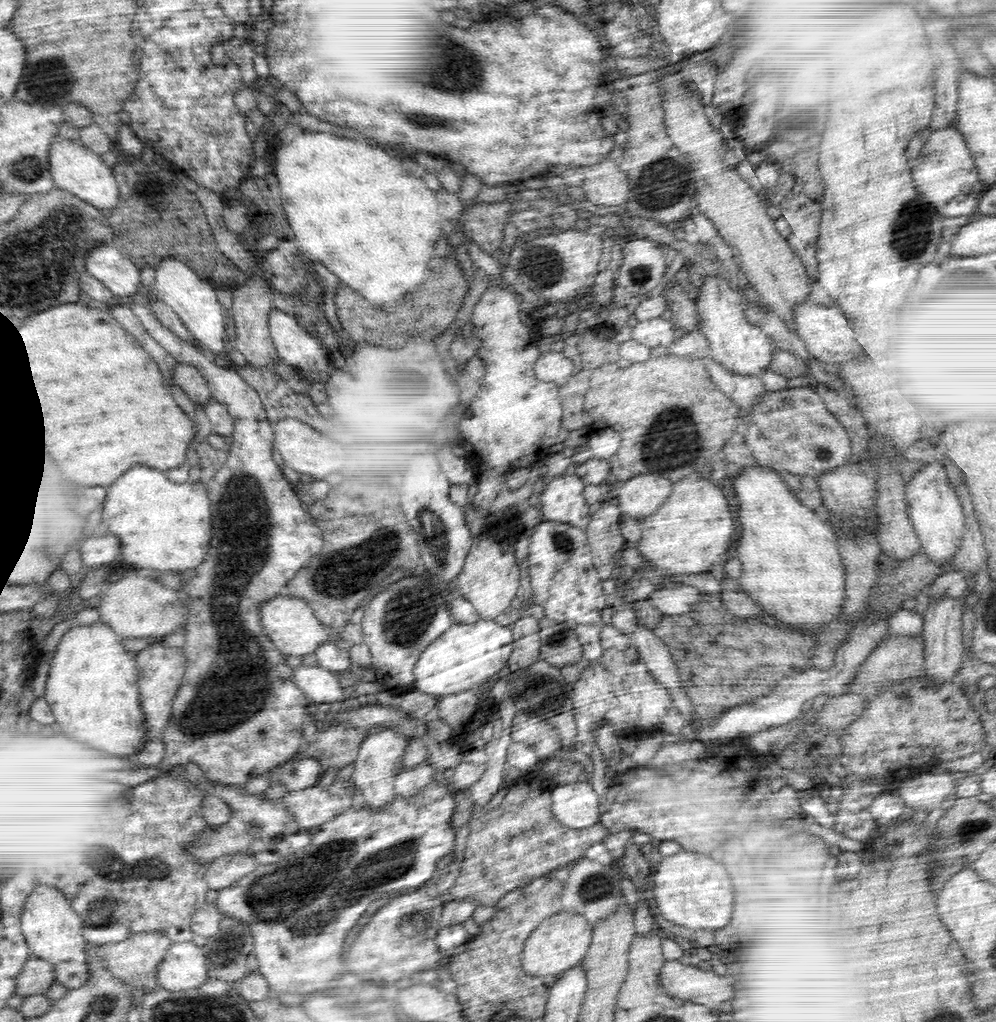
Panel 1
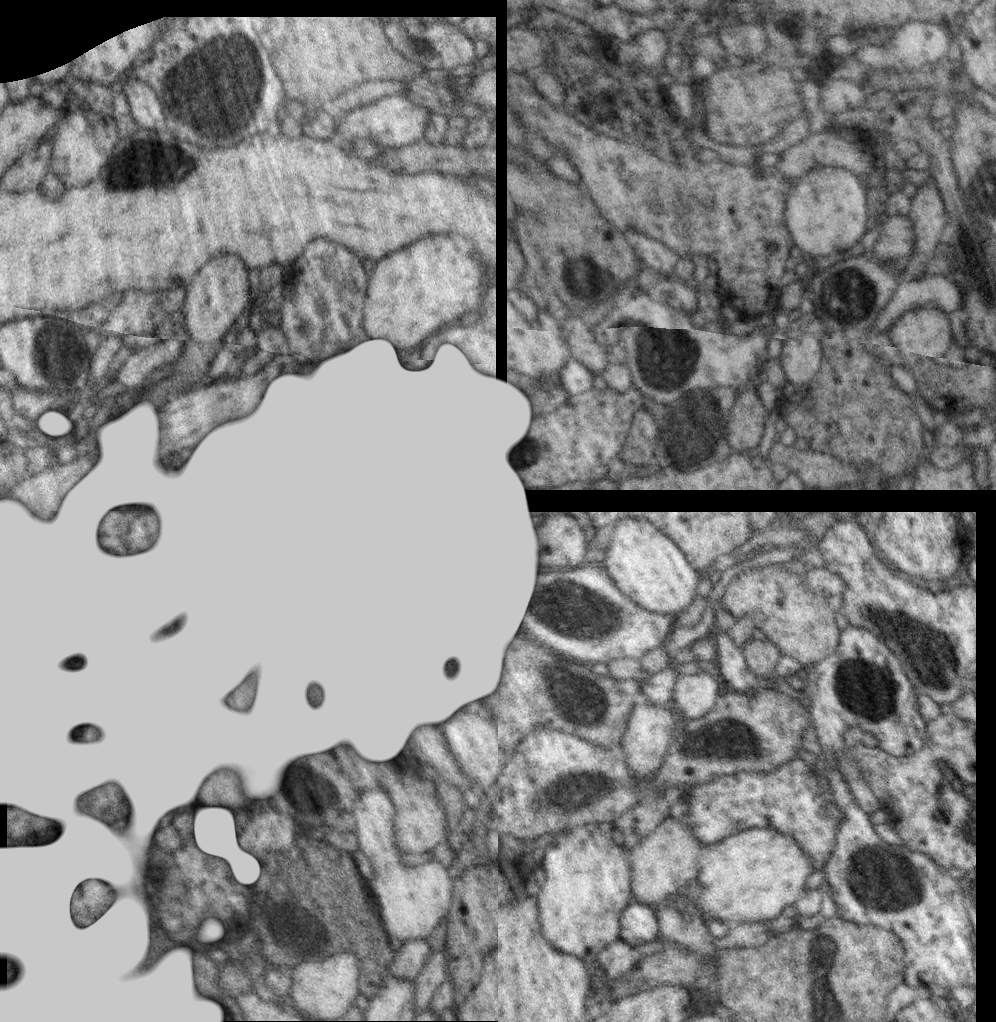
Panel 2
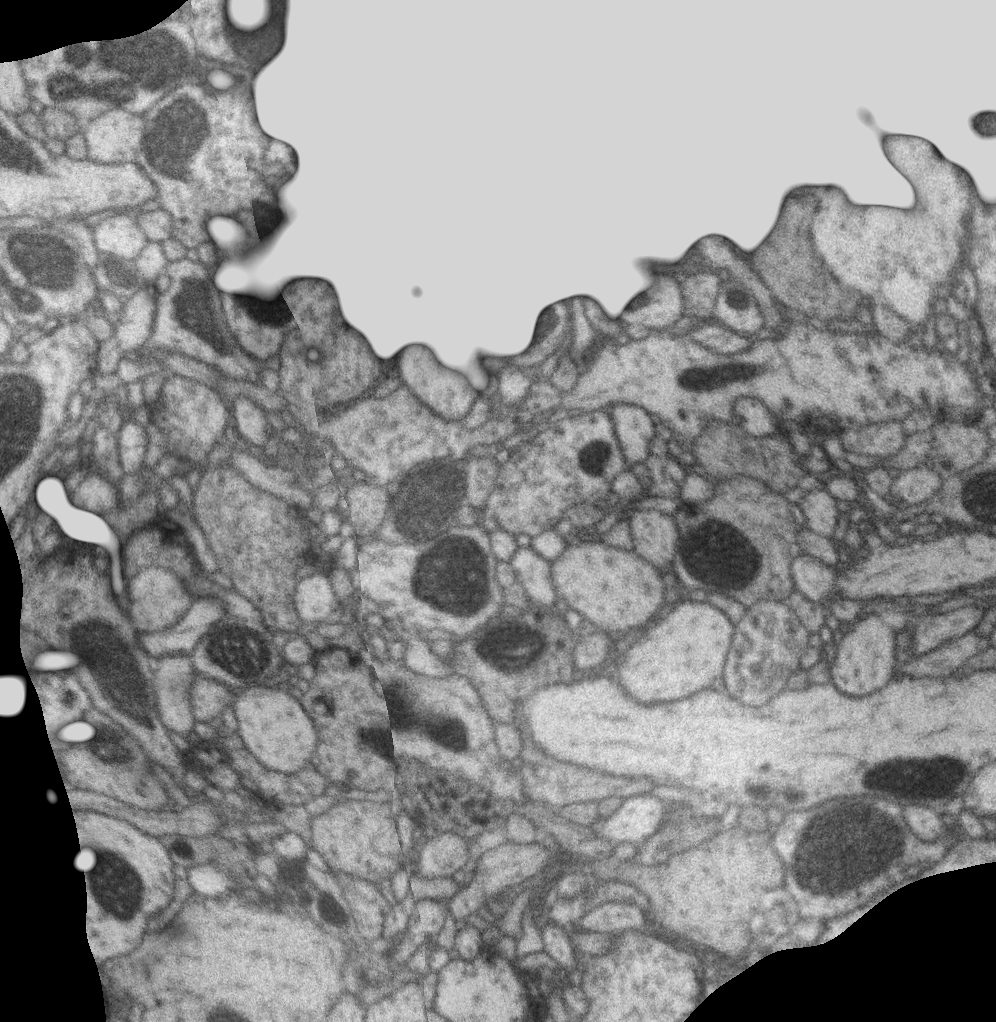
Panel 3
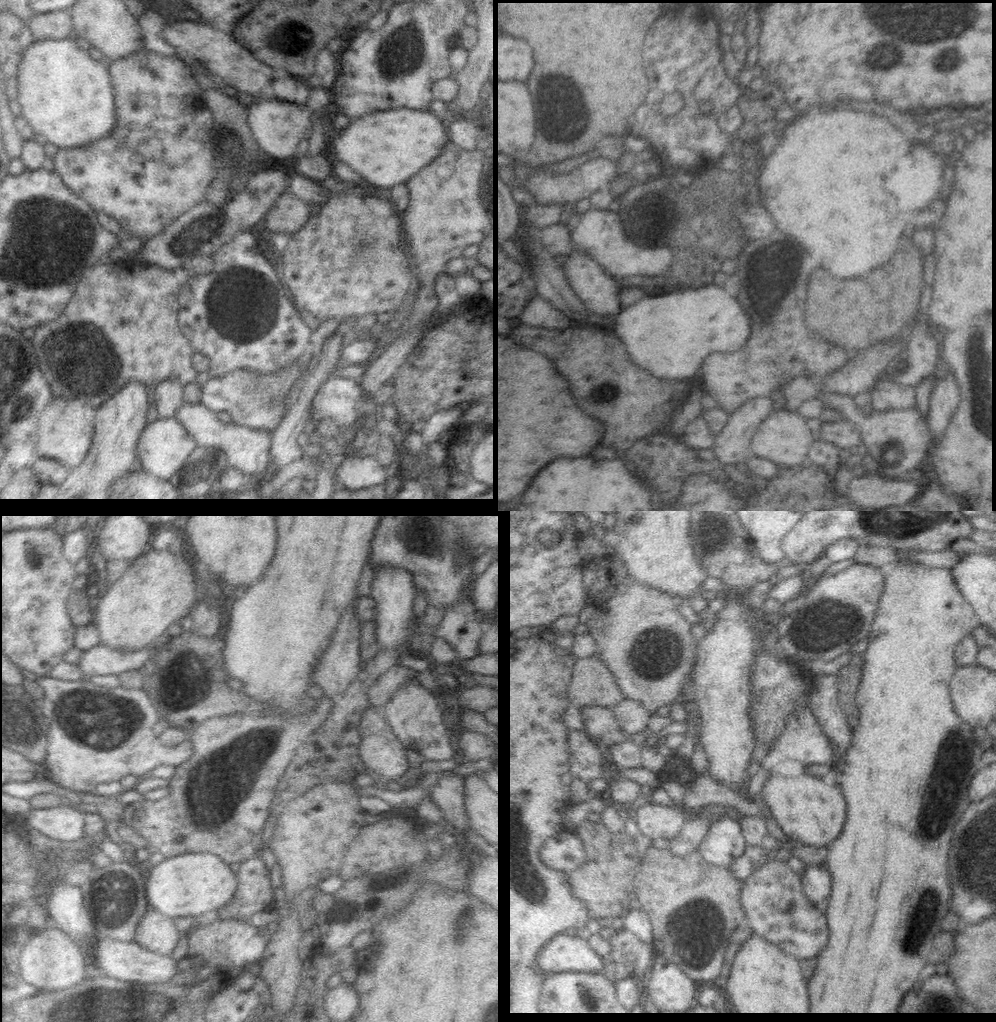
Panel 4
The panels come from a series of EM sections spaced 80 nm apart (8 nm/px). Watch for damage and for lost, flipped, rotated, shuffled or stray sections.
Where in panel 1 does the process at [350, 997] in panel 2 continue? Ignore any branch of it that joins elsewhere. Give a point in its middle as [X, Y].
[89, 177]

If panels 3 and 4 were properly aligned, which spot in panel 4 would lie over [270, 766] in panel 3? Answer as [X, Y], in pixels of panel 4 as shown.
[236, 898]

